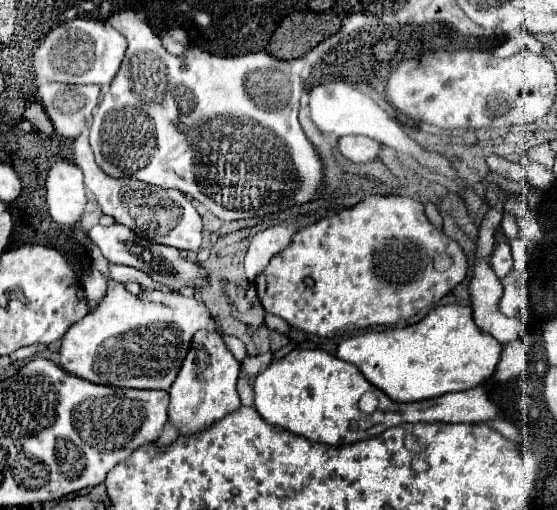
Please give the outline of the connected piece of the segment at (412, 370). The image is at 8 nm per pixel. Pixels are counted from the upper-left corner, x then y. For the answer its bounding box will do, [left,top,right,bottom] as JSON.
[336,303,502,403]

